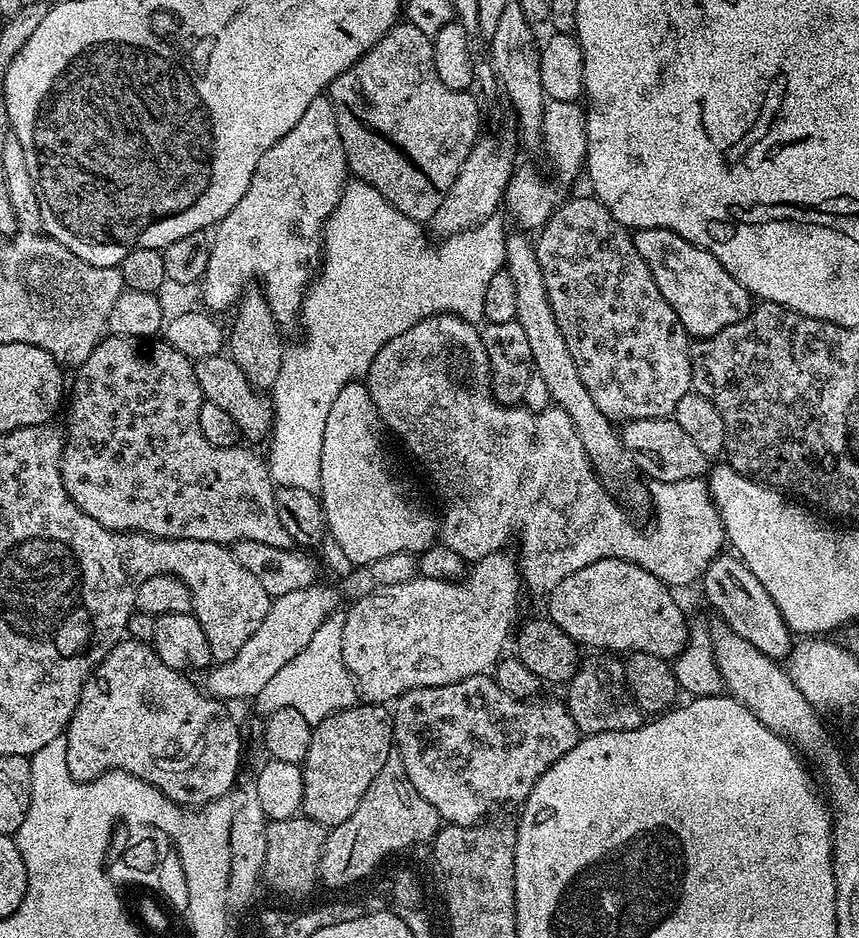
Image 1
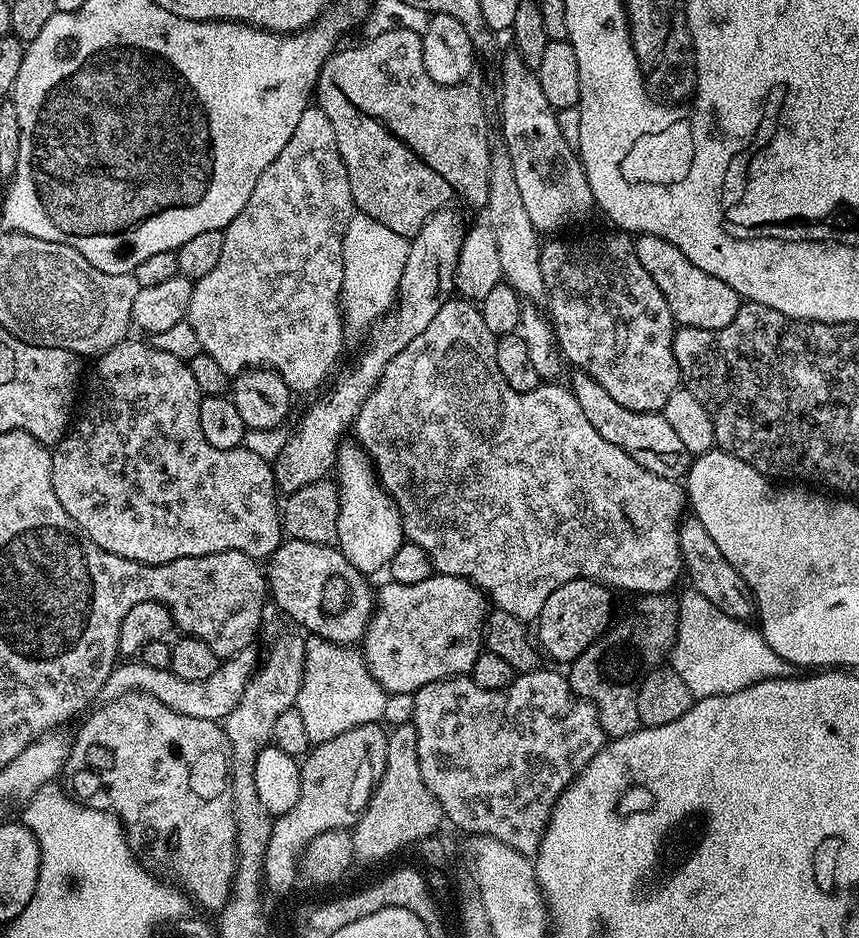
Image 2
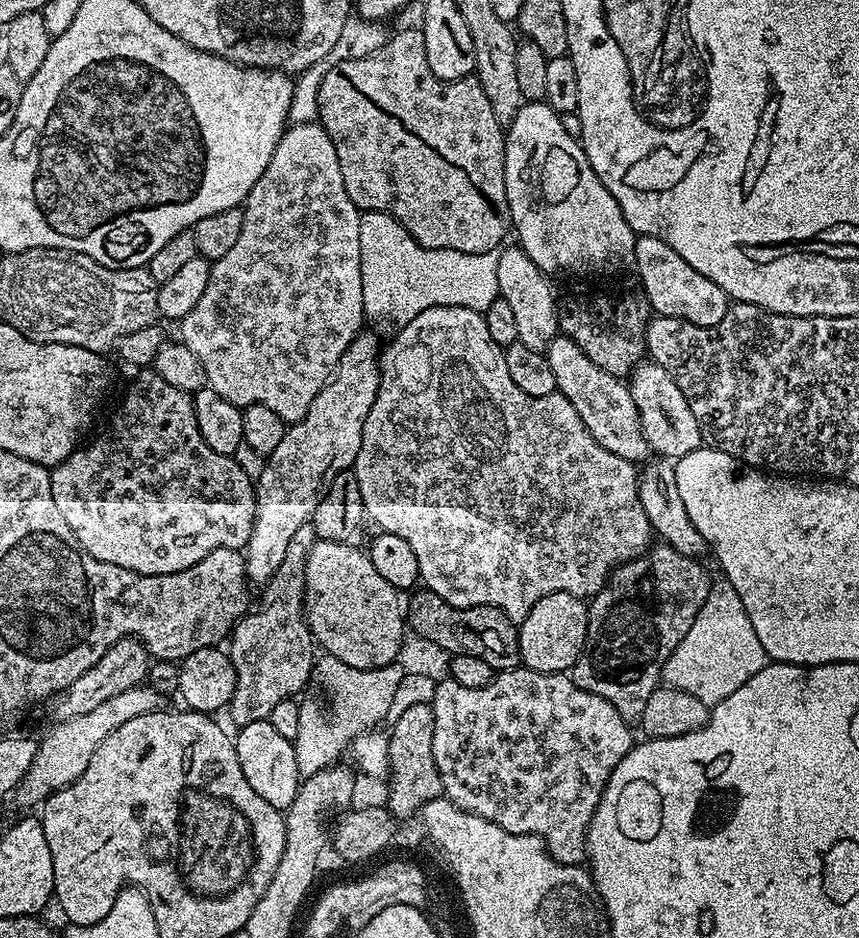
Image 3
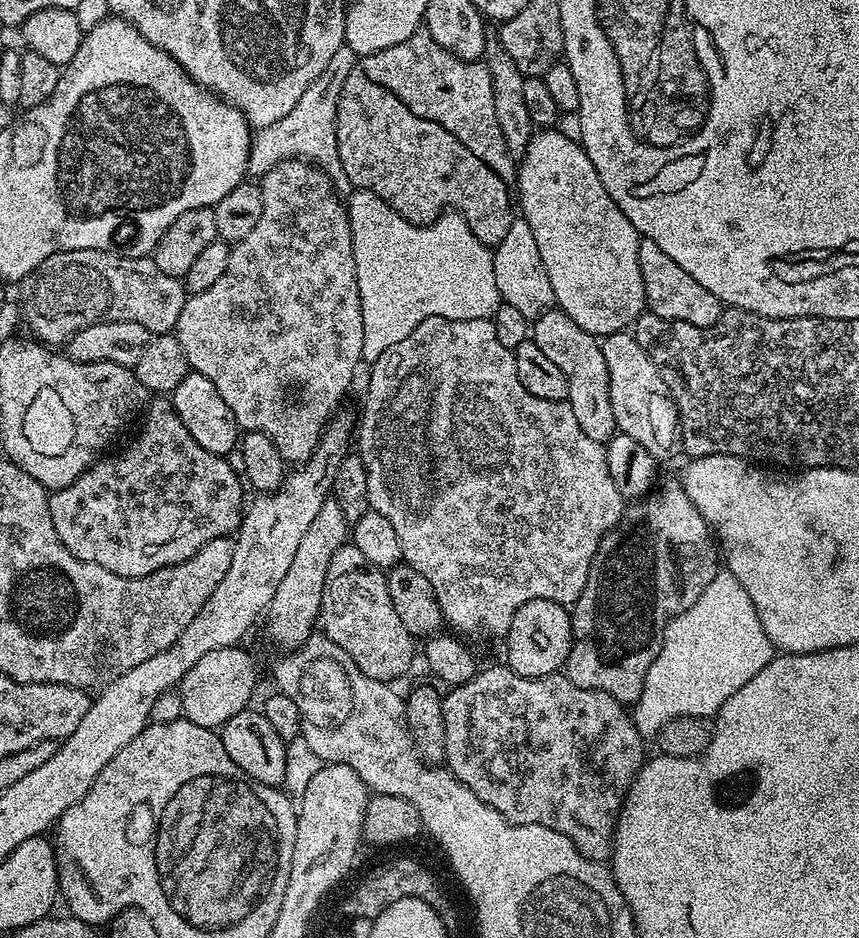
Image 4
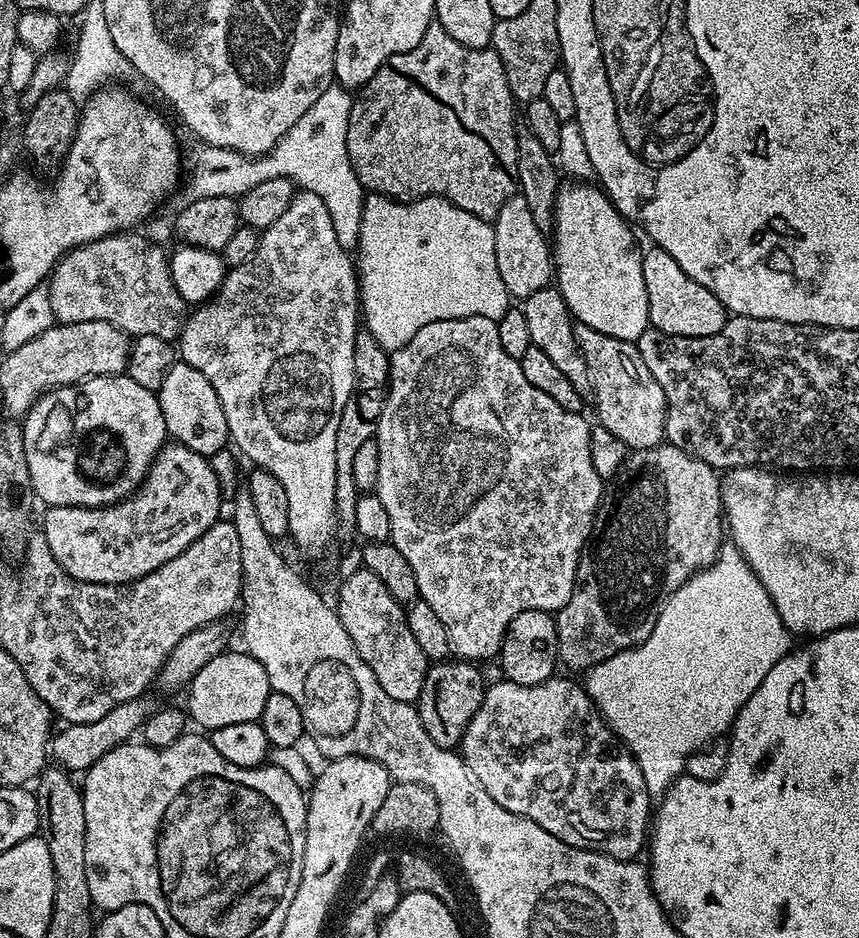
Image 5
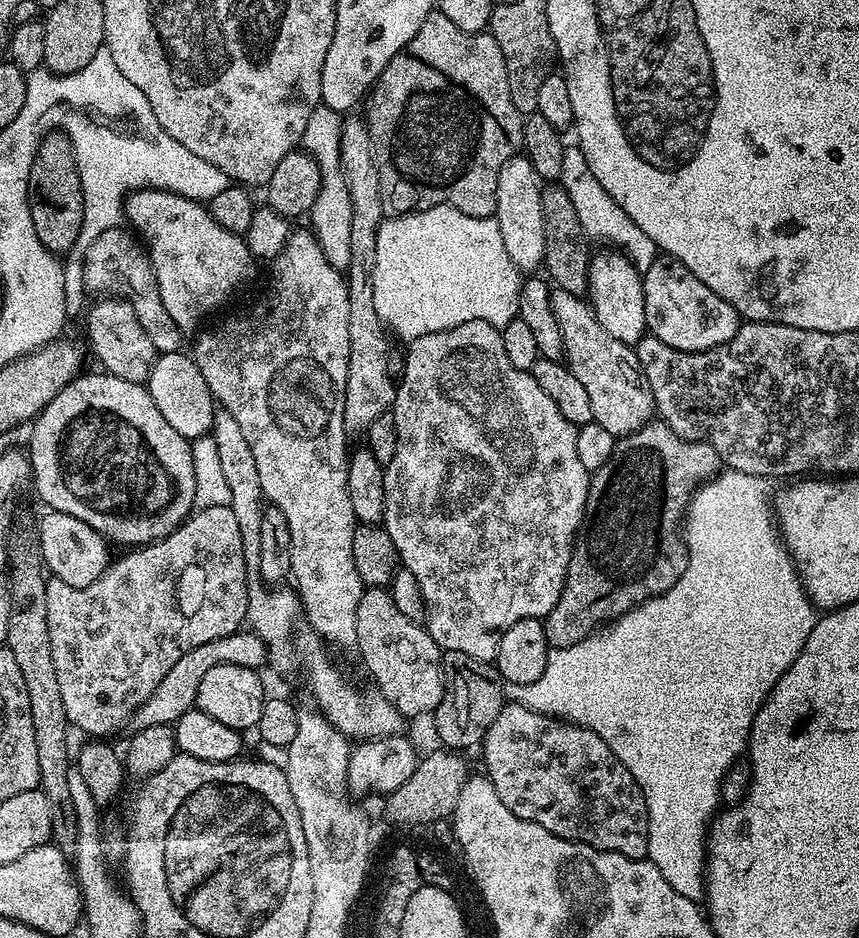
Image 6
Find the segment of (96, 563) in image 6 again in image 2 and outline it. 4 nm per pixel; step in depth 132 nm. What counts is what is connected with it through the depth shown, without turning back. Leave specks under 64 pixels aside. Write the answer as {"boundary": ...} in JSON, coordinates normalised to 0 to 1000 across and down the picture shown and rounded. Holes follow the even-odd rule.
{"boundary":[[[147,360],[140,367],[123,373],[111,385],[112,398],[107,401],[107,428],[98,435],[98,440],[83,453],[81,459],[61,482],[61,513],[63,527],[68,527],[68,535],[72,535],[72,544],[91,557],[101,575],[108,576],[114,583],[128,591],[137,591],[137,595],[151,595],[166,601],[192,601],[207,595],[226,595],[255,588],[281,588],[300,599],[311,598],[312,594],[328,579],[328,546],[320,537],[324,521],[321,507],[317,504],[317,495],[300,488],[286,477],[254,480],[254,475],[244,475],[240,471],[240,463],[235,463],[235,450],[231,450],[231,437],[235,419],[231,407],[226,407],[222,391],[215,385],[203,382],[203,377],[193,377],[184,373],[175,365],[168,367],[163,362]]]}

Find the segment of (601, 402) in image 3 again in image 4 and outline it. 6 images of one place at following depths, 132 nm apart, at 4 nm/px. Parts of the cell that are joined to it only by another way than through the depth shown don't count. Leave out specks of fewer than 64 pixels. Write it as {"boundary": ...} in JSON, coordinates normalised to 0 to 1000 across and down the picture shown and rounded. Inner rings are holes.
{"boundary":[[[644,326],[629,337],[623,338],[617,345],[617,360],[646,386],[650,394],[659,399],[661,404],[661,432],[668,437],[668,446],[673,446],[673,454],[687,467],[707,471],[717,464],[719,457],[715,450],[715,437],[710,433],[710,403],[705,394],[705,382],[701,382],[700,364],[688,358],[668,339],[664,339],[651,328]]]}

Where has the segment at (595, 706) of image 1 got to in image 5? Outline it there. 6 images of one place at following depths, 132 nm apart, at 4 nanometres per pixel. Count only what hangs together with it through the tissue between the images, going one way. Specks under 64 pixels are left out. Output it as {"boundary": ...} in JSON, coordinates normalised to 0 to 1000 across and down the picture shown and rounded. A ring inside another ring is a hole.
{"boundary":[[[769,471],[766,475],[756,478],[743,478],[732,481],[726,496],[721,499],[717,506],[707,513],[703,528],[698,530],[698,537],[694,541],[694,555],[689,558],[689,570],[686,571],[683,580],[675,588],[675,598],[671,609],[671,619],[664,633],[664,642],[654,646],[646,654],[647,671],[650,672],[650,704],[653,709],[661,712],[676,712],[683,714],[693,708],[705,706],[705,701],[715,701],[721,695],[731,691],[740,691],[752,680],[757,680],[757,672],[761,672],[761,663],[768,654],[771,641],[785,629],[789,629],[801,619],[809,610],[818,606],[825,606],[834,597],[841,581],[845,576],[845,559],[841,553],[841,538],[838,536],[838,518],[841,507],[832,499],[828,499],[822,493],[799,484],[799,480],[789,480],[789,475],[776,471]]]}

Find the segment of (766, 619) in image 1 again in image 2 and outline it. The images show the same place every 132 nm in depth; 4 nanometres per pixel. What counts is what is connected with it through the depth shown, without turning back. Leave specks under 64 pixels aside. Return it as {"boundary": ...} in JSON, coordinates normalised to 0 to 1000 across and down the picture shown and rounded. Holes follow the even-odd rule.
{"boundary":[[[804,548],[797,549],[792,555],[792,568],[789,569],[792,590],[796,595],[796,610],[806,617],[804,626],[821,635],[825,642],[831,642],[841,655],[850,655],[850,659],[859,659],[864,662],[872,660],[880,651],[880,640],[875,635],[873,625],[868,625],[868,616],[841,595],[841,586],[831,582],[831,574],[822,569],[822,561],[813,557],[813,552]]]}

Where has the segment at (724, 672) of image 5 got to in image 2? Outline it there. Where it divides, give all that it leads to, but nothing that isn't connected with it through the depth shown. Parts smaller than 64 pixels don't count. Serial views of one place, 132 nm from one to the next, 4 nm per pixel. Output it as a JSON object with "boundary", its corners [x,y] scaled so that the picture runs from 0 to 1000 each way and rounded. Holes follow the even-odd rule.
{"boundary":[[[800,630],[789,635],[789,676],[780,696],[780,710],[803,731],[807,743],[844,742],[888,725],[923,720],[923,709],[896,693],[884,668],[874,670],[874,664],[850,659],[850,655],[841,655],[820,634]]]}

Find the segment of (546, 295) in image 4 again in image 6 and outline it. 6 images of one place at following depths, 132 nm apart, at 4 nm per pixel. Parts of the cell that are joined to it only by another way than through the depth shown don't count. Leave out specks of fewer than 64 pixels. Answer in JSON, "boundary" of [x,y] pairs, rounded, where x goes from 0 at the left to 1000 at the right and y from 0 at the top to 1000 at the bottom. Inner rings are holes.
{"boundary":[[[609,164],[595,166],[580,186],[575,232],[580,237],[580,245],[584,245],[584,259],[589,262],[589,271],[594,271],[594,279],[598,279],[607,292],[623,291],[633,280],[636,254],[631,237],[630,199],[629,188]]]}

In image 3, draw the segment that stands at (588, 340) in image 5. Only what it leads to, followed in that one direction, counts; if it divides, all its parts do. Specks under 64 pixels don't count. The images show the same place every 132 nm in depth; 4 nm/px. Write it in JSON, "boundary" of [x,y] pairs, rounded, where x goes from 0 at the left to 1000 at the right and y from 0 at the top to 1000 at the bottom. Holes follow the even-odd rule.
{"boundary":[[[758,386],[746,387],[733,402],[733,413],[738,433],[743,433],[750,466],[765,487],[786,493],[816,477],[813,446],[808,446],[803,429],[799,429],[794,416],[789,416],[789,407],[785,407],[785,403],[780,403],[771,390]]]}

